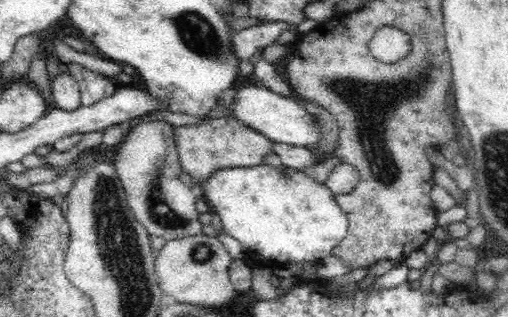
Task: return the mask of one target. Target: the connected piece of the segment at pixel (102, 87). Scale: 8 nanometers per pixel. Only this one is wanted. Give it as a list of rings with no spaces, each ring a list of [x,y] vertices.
[[[78,63],[66,64],[70,77],[74,78],[80,86],[81,106],[92,106],[96,102],[116,92],[116,84],[112,84],[108,77],[99,75],[90,69],[86,69]]]

